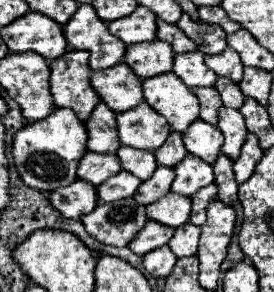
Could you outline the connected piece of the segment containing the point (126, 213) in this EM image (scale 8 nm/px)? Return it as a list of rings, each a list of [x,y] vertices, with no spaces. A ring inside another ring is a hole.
[[[128,198],[112,204],[98,204],[82,218],[82,224],[86,232],[102,244],[128,246],[144,228],[146,220],[146,208],[134,202],[134,198]]]

